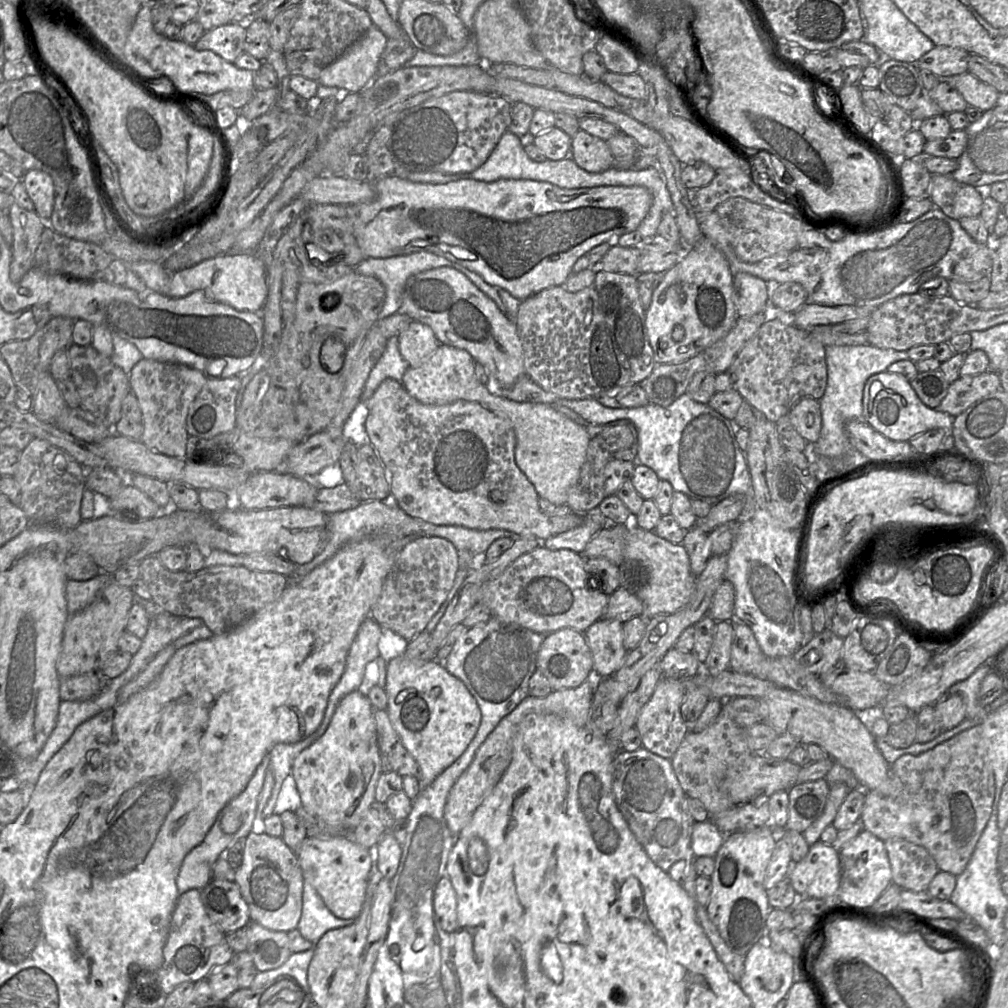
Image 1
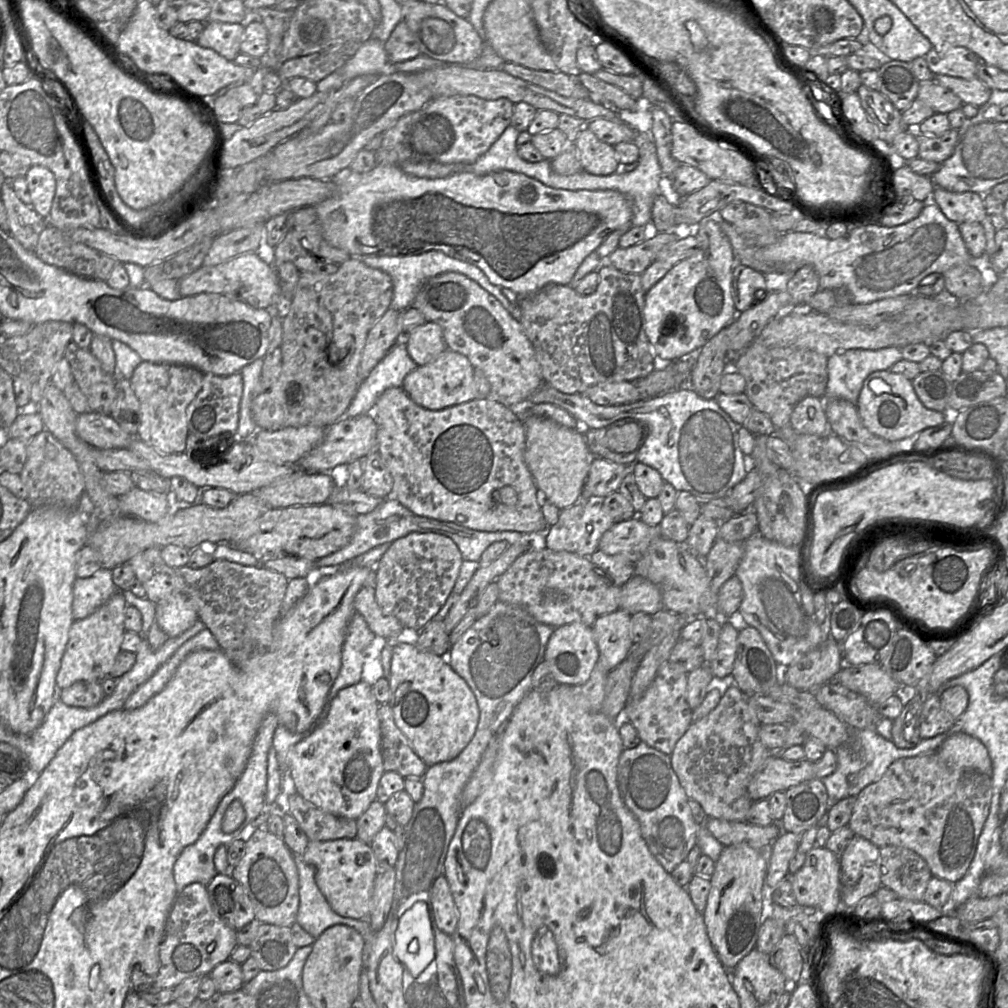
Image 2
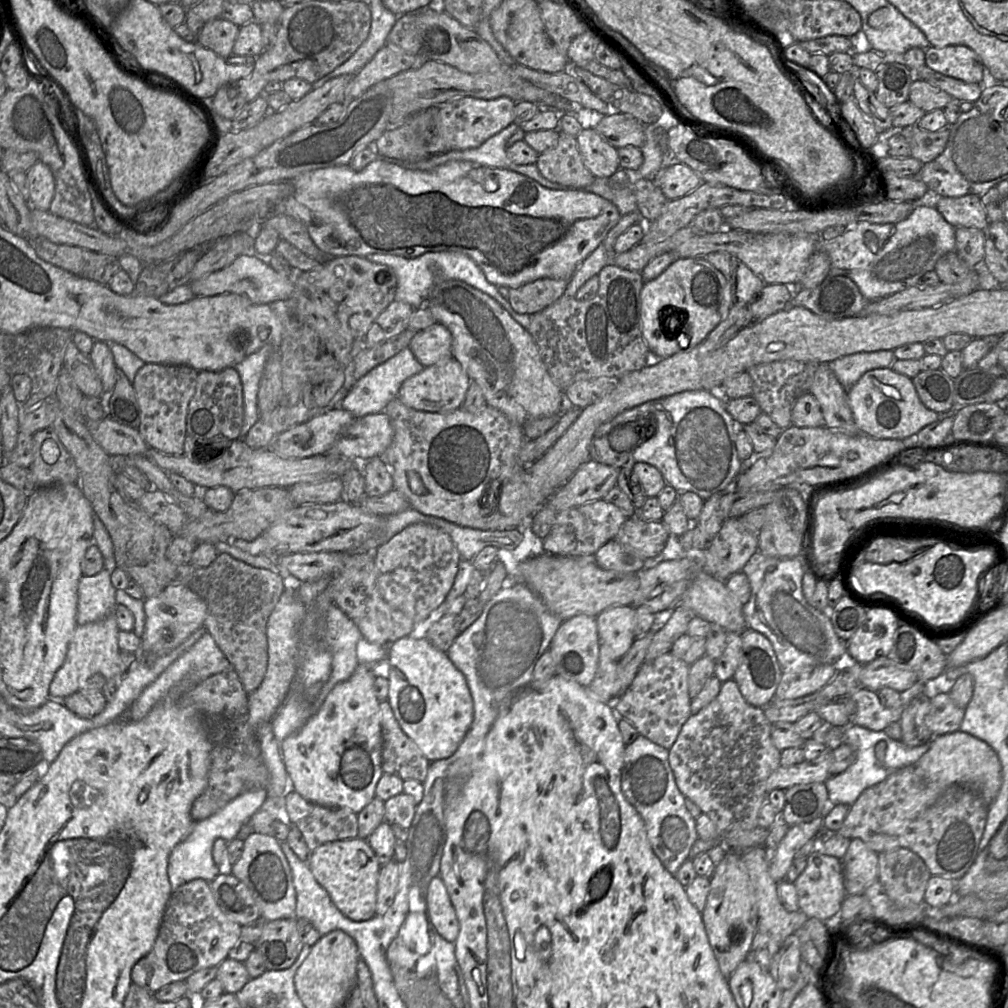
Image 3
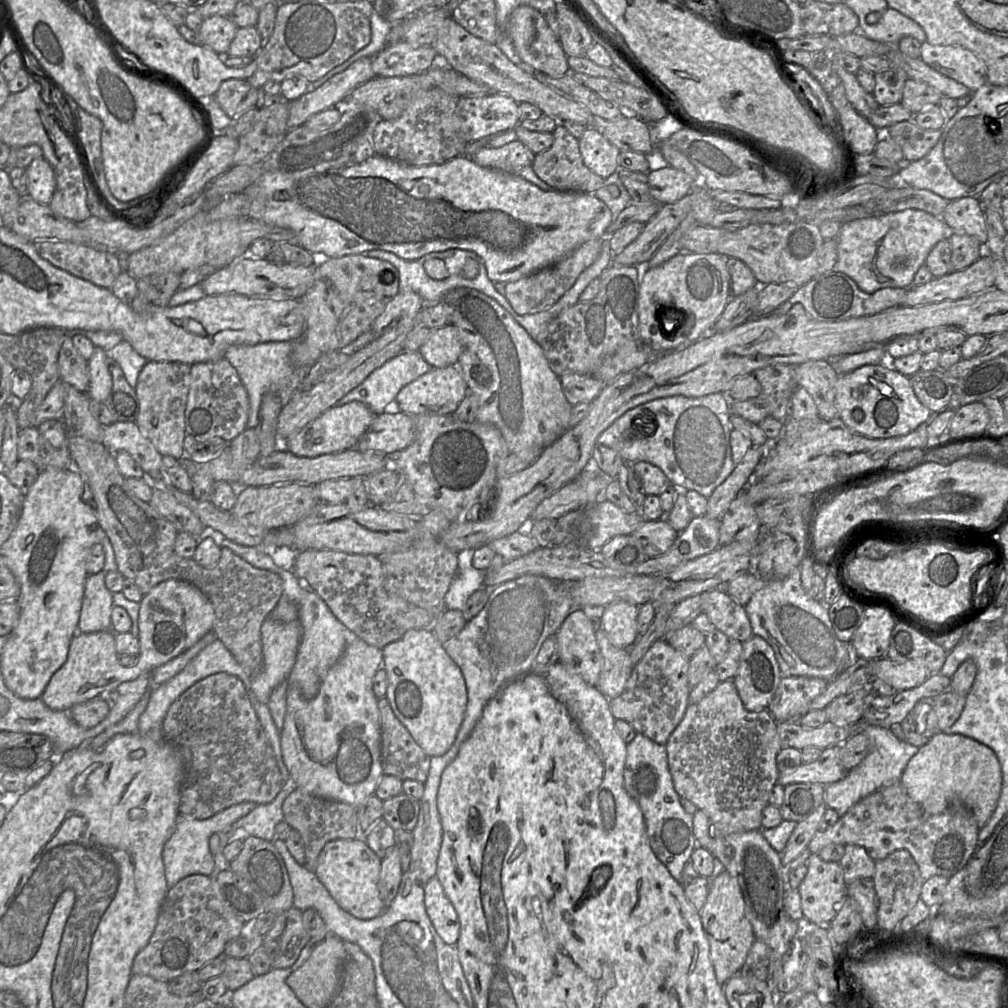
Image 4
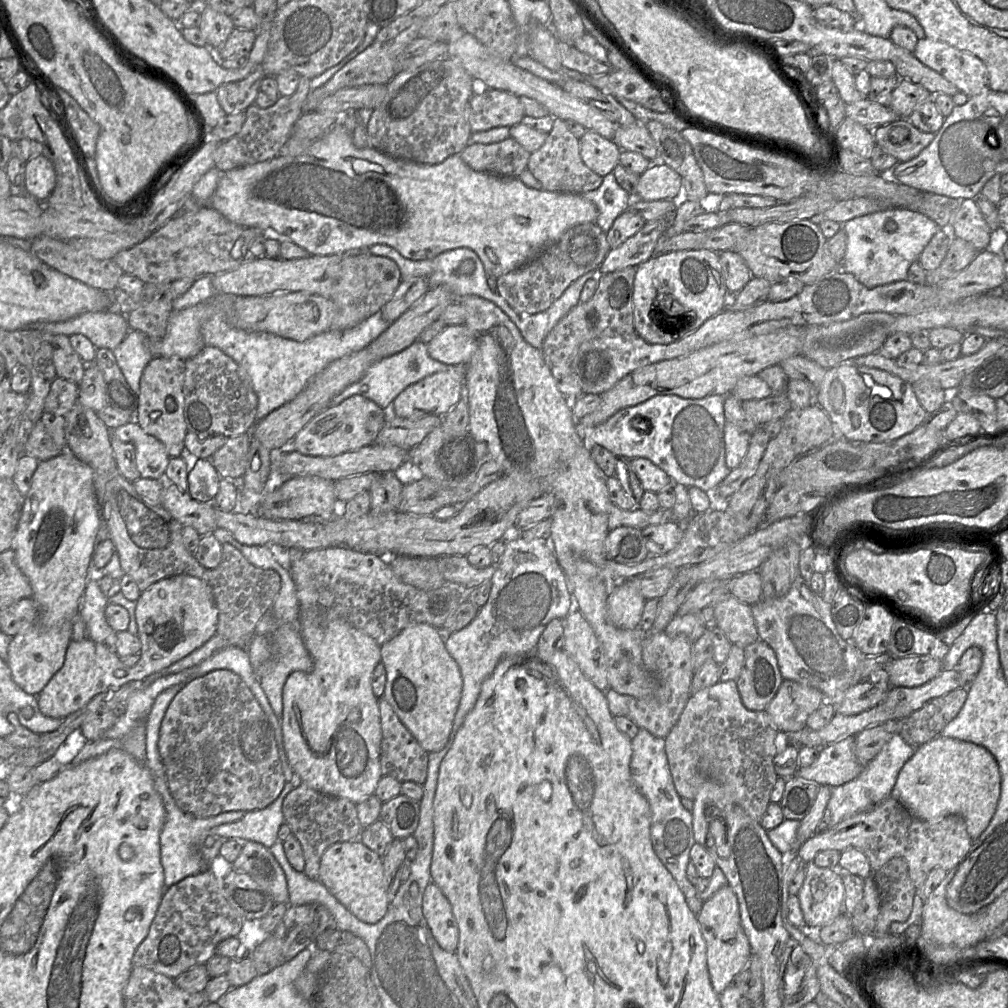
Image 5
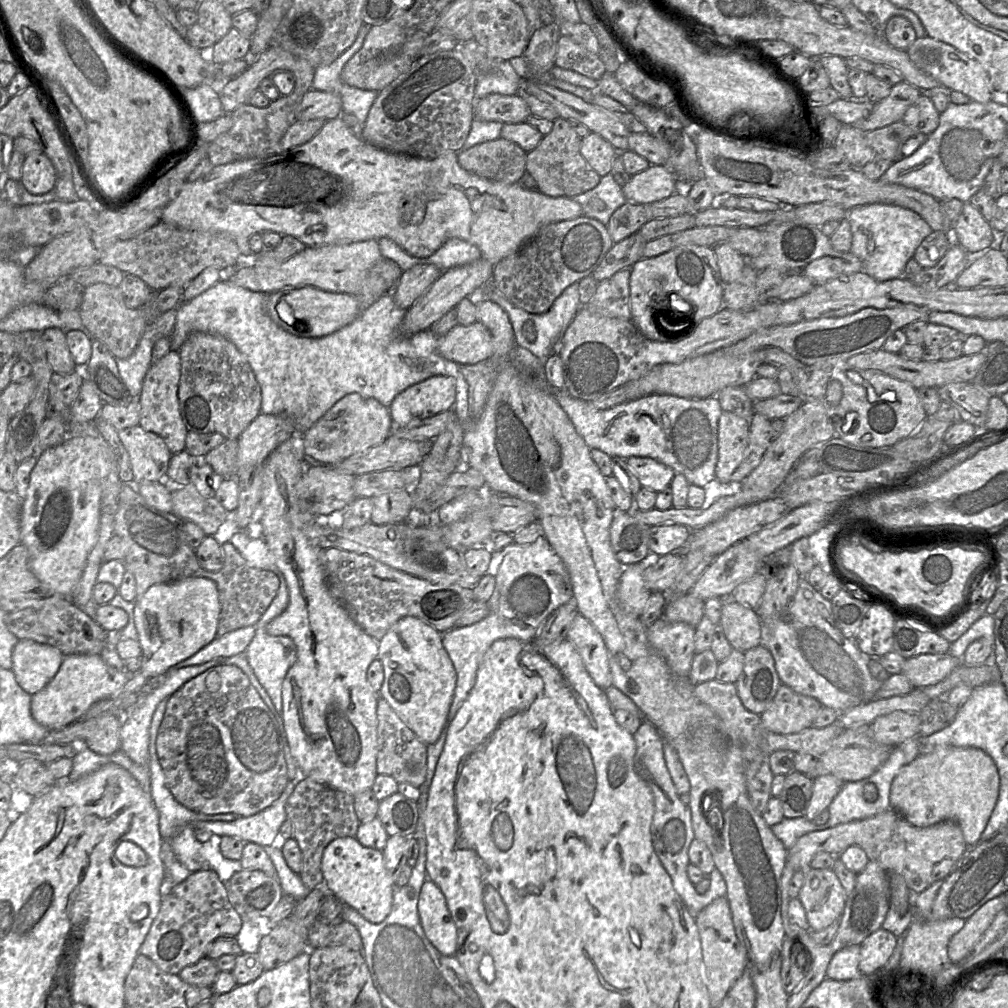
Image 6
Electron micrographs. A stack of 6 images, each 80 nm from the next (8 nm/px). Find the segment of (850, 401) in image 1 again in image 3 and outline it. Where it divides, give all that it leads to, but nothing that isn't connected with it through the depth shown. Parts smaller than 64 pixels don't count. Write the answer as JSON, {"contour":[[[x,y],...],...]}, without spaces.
{"contour":[[[880,350],[843,356],[828,363],[828,366],[848,391],[866,372],[891,367],[895,360],[892,350]]]}

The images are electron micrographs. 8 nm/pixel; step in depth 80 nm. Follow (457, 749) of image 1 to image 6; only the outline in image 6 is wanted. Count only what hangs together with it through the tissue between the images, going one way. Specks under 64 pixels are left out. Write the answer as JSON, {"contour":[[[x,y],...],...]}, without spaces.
{"contour":[[[401,618],[379,641],[378,659],[384,668],[379,698],[390,704],[421,741],[427,745],[435,743],[447,720],[457,681],[456,670],[442,643],[442,633],[419,618]]]}

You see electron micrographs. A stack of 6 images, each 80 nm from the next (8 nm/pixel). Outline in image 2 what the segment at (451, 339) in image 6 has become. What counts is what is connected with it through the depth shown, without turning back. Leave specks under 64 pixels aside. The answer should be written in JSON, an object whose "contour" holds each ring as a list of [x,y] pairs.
{"contour":[[[426,322],[403,335],[409,356],[418,366],[423,366],[447,349],[443,330],[435,322]]]}

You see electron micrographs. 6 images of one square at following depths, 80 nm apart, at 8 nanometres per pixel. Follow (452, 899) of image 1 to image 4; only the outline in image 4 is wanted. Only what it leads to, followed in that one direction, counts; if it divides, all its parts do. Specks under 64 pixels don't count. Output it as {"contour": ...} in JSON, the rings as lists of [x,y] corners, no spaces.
{"contour":[[[436,876],[426,884],[424,903],[437,934],[446,944],[456,945],[460,935],[459,918]]]}

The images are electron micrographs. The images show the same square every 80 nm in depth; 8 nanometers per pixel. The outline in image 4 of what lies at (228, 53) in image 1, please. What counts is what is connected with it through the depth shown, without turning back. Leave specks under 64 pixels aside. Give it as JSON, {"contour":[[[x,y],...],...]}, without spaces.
{"contour":[[[213,15],[203,19],[199,34],[201,43],[219,55],[227,55],[238,27],[227,16]]]}

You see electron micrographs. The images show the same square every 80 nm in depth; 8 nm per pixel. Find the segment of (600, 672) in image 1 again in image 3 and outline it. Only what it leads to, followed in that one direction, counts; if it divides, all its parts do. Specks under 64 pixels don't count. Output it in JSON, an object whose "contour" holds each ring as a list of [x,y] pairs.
{"contour":[[[617,605],[596,616],[600,644],[606,645],[612,652],[612,658],[620,660],[630,649],[636,637],[635,607]]]}

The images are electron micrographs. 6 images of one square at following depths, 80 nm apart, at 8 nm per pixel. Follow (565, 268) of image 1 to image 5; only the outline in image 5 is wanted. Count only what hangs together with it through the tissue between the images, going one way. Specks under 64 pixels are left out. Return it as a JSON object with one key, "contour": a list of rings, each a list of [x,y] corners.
{"contour":[[[340,122],[336,123],[323,136],[313,141],[308,149],[300,155],[277,155],[263,162],[222,172],[217,188],[209,200],[208,207],[215,209],[235,224],[257,228],[264,235],[274,235],[281,240],[289,240],[304,248],[310,255],[328,256],[346,254],[365,250],[376,244],[385,244],[396,249],[407,259],[427,260],[436,257],[442,252],[466,247],[476,252],[483,262],[487,276],[494,278],[498,278],[529,262],[545,248],[557,242],[569,228],[583,223],[594,223],[598,216],[597,207],[585,199],[582,194],[535,190],[524,185],[517,177],[503,177],[478,172],[471,169],[461,159],[460,154],[451,155],[439,164],[425,165],[391,157],[372,147],[357,148],[353,143],[352,133],[345,126],[341,125]]]}

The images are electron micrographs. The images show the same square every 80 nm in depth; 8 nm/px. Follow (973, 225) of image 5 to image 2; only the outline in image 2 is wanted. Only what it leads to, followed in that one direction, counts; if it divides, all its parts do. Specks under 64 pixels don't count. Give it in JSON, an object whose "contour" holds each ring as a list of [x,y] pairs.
{"contour":[[[935,187],[933,198],[942,213],[957,224],[964,222],[981,223],[986,216],[983,195],[978,193],[957,193]]]}

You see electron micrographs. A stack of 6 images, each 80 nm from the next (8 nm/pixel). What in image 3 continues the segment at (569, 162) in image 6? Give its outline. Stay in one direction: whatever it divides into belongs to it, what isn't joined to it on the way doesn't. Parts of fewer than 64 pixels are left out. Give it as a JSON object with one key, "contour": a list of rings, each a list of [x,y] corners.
{"contour":[[[564,131],[554,148],[539,154],[536,165],[542,176],[566,188],[584,189],[596,179],[582,161],[576,137]]]}

